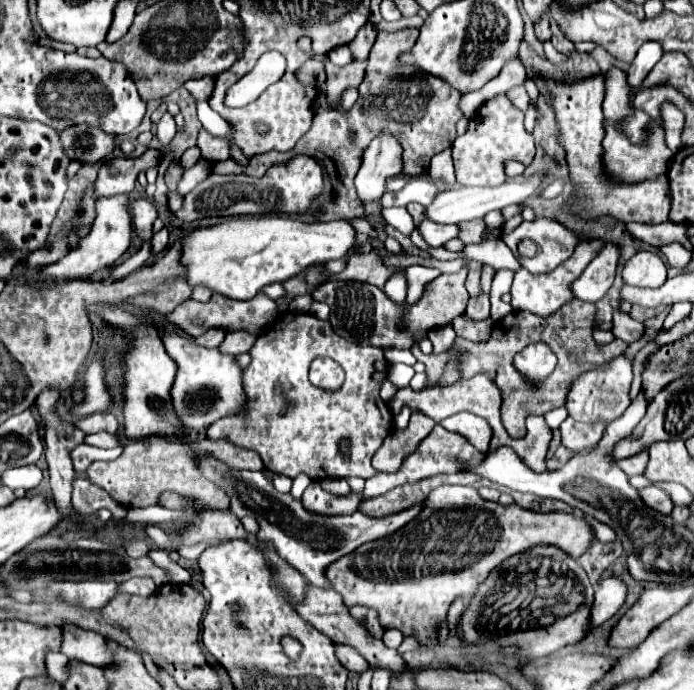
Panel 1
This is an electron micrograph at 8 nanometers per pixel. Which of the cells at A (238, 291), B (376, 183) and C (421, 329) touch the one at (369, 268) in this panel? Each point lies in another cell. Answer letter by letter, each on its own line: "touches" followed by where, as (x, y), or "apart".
A: touches (360, 253)
B: apart
C: touches (358, 280)

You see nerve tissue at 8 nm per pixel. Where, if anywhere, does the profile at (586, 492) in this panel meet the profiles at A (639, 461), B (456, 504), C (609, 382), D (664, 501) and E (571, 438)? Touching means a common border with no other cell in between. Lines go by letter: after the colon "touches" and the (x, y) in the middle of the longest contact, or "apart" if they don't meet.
A: touches (621, 469)
B: touches (581, 512)
C: touches (621, 414)
D: touches (645, 503)
E: touches (595, 445)

